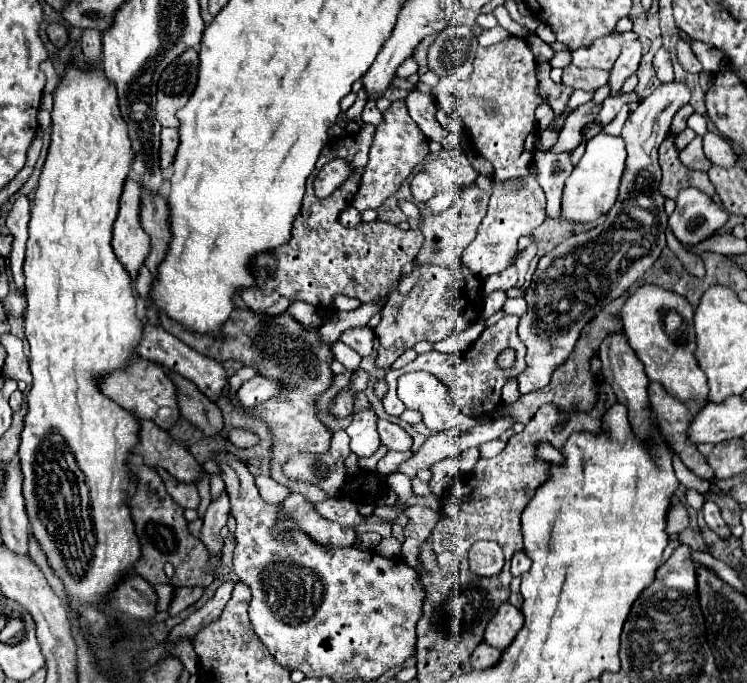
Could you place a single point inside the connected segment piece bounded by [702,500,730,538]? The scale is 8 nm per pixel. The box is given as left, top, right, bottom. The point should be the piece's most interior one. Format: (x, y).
(711, 512)

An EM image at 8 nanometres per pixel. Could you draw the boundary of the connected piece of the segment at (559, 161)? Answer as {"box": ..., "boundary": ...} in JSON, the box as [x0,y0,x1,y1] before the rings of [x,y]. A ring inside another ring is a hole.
{"box":[536,152,574,218],"boundary":[[[538,152],[536,160],[538,160],[538,184],[542,186],[544,194],[546,194],[546,214],[550,218],[558,218],[560,216],[560,196],[564,190],[564,182],[570,176],[570,172],[574,170],[572,160],[570,160],[572,152],[560,152],[560,154],[548,154],[548,152]]]}

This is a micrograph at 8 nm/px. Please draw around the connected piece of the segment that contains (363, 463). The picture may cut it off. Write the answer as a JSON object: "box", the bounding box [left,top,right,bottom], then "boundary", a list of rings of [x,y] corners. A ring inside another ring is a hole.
{"box":[358,446,388,472],"boundary":[[[380,446],[372,456],[368,456],[368,458],[360,458],[358,460],[358,464],[360,464],[360,468],[364,468],[366,472],[376,472],[376,462],[386,454],[386,450],[388,448],[384,448],[384,446]]]}

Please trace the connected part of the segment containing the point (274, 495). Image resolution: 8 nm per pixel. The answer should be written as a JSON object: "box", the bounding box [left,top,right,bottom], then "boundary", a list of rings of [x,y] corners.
{"box":[254,474,290,504],"boundary":[[[256,474],[254,478],[256,478],[256,486],[258,486],[258,490],[260,490],[262,498],[264,498],[266,502],[270,502],[270,504],[282,502],[282,500],[284,500],[284,498],[290,494],[286,486],[282,486],[282,484],[274,482],[270,476],[262,476],[262,474]]]}

